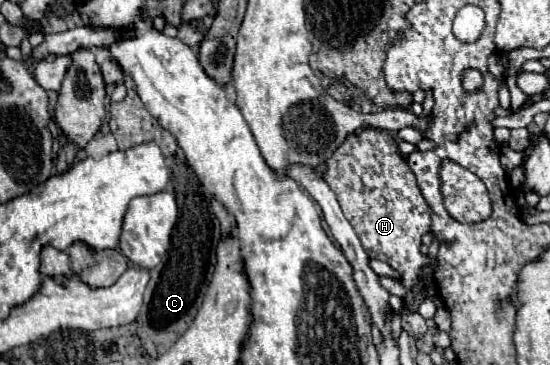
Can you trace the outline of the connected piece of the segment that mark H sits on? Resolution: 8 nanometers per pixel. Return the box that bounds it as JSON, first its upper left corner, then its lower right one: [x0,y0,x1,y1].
[323,129,435,289]

